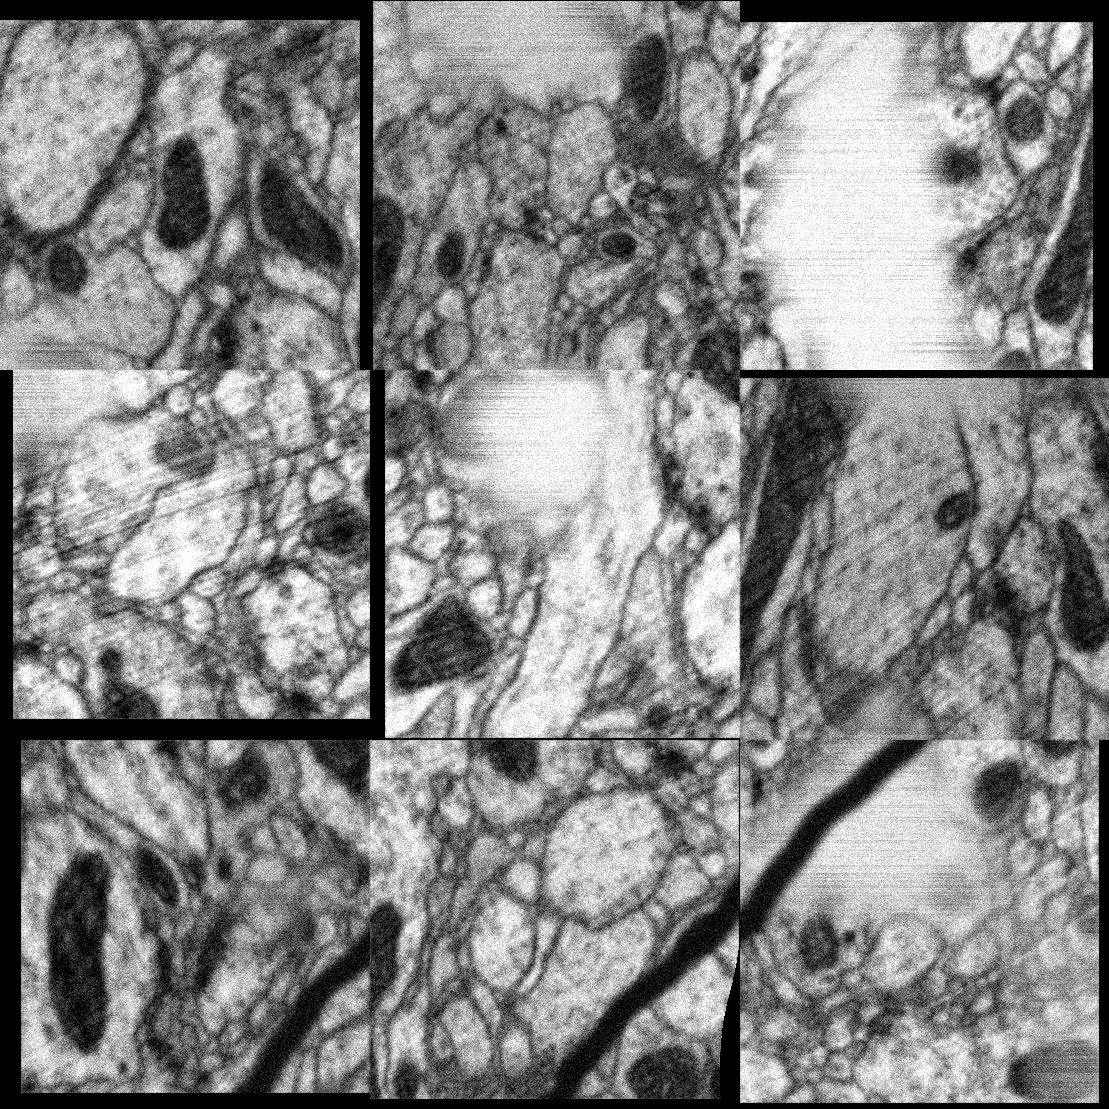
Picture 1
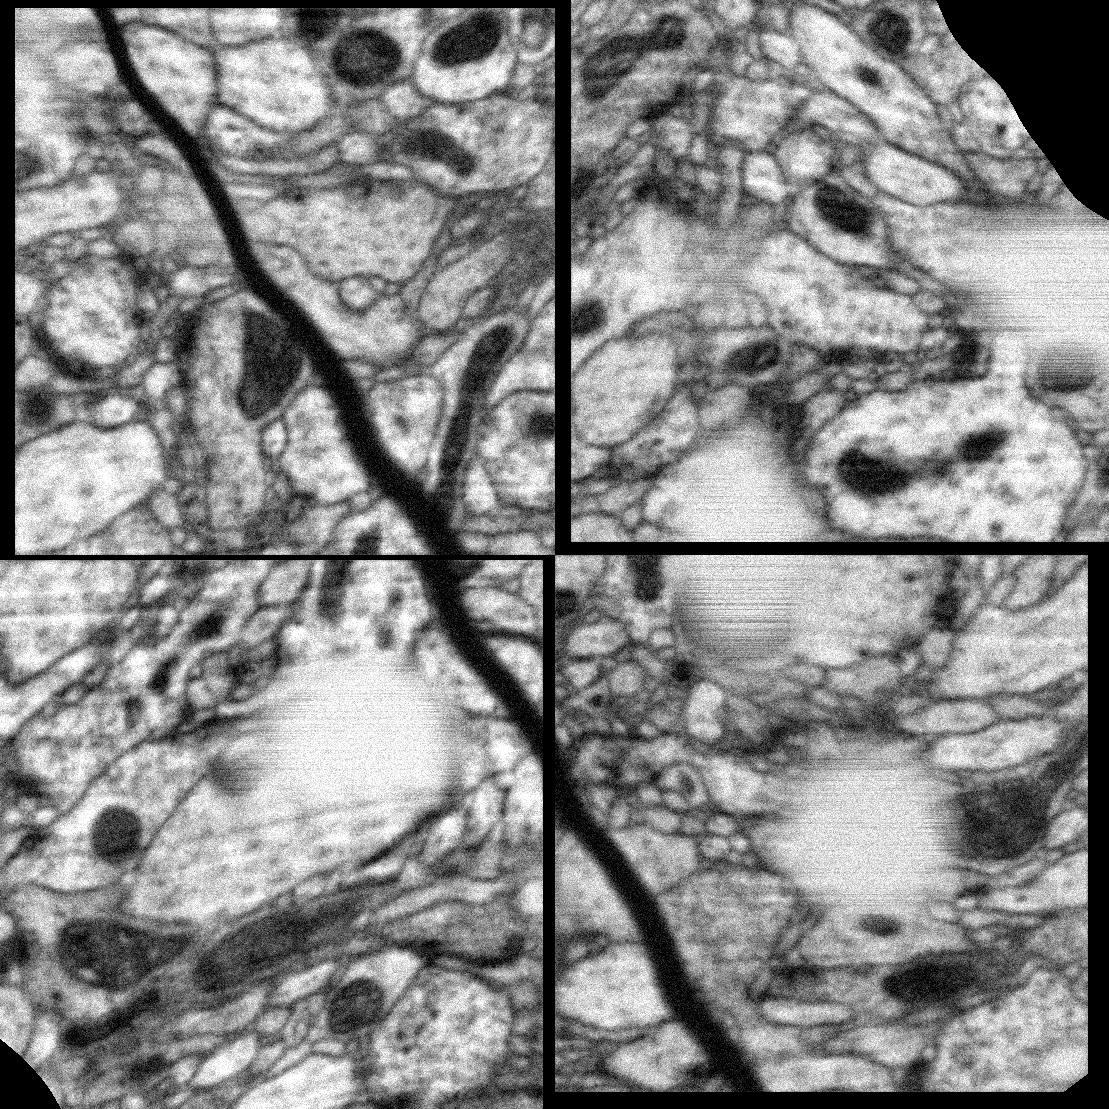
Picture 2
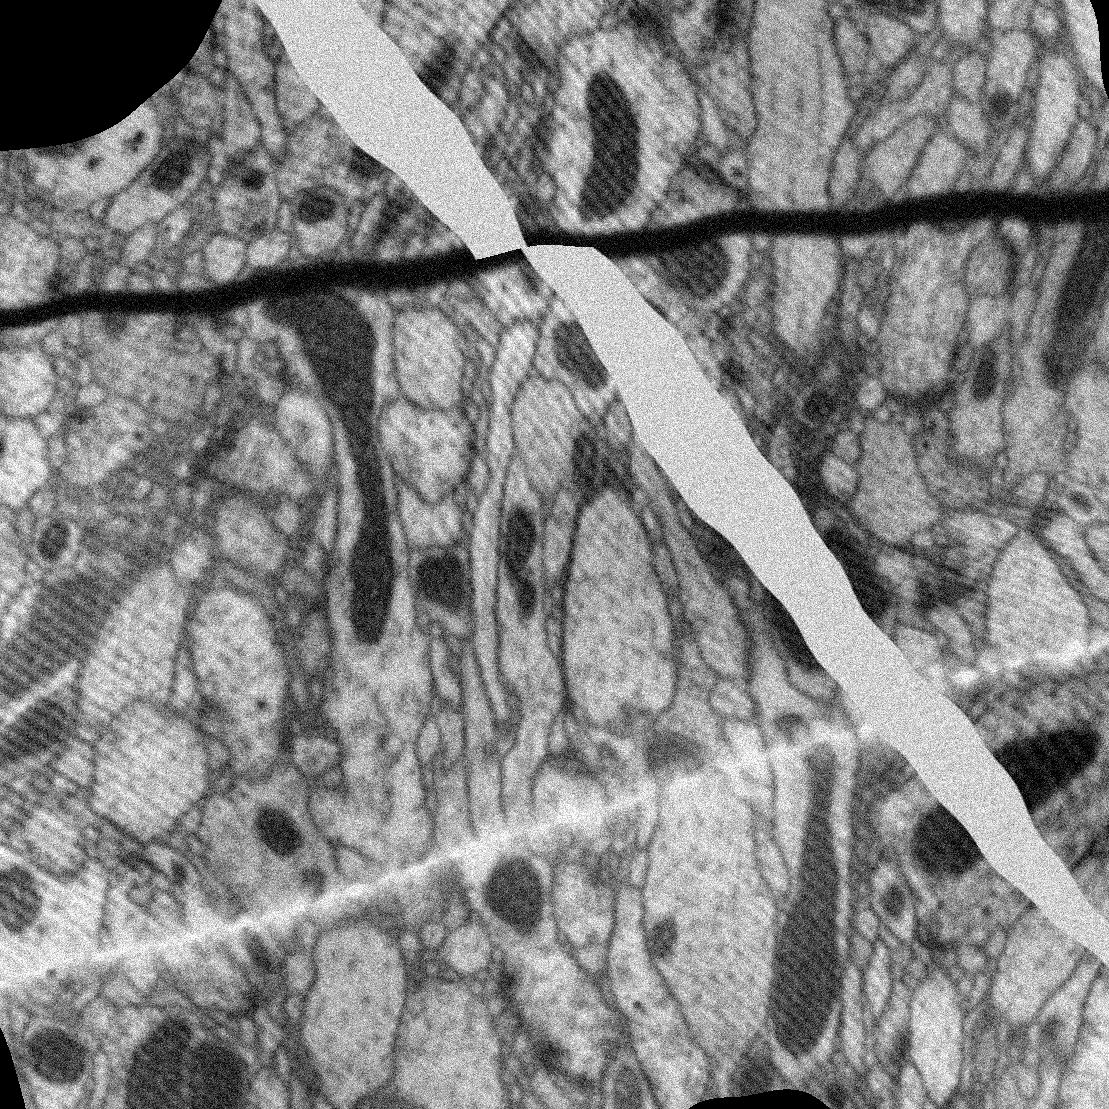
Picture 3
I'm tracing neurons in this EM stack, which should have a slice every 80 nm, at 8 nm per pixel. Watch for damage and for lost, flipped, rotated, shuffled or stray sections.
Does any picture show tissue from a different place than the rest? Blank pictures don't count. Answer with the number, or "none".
none

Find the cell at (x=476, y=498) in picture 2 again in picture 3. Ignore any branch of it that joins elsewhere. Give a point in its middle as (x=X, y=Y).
(x=447, y=522)

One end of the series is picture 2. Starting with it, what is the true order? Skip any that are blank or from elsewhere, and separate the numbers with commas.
2, 1, 3

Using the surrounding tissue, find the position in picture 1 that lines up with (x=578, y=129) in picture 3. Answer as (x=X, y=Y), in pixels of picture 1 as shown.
(x=117, y=986)

